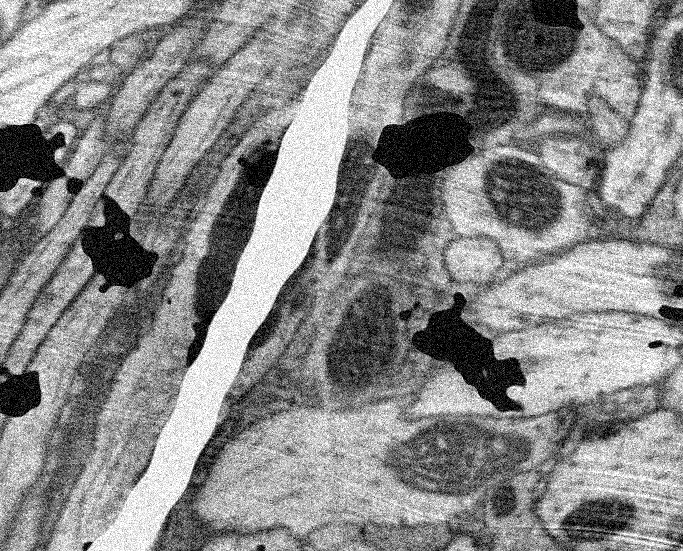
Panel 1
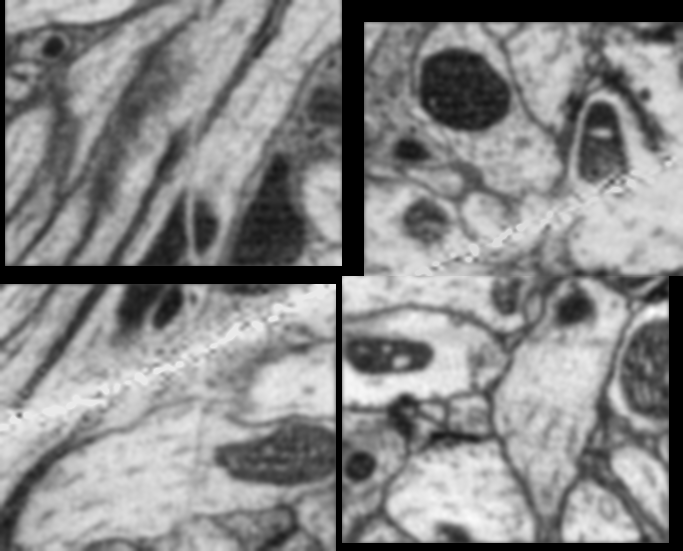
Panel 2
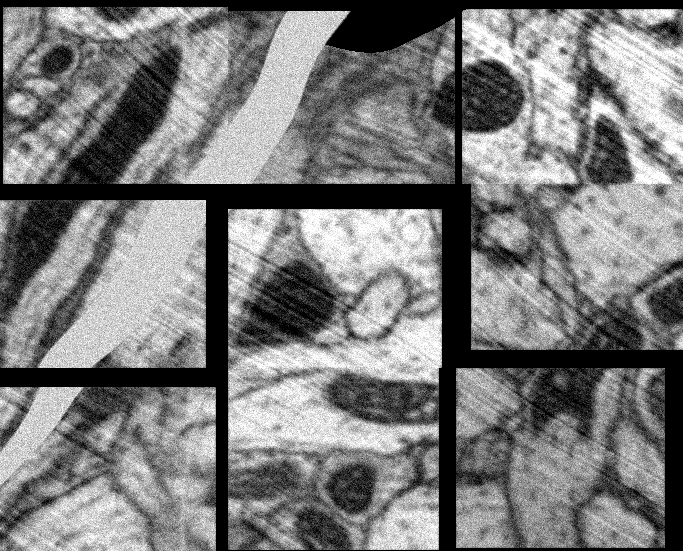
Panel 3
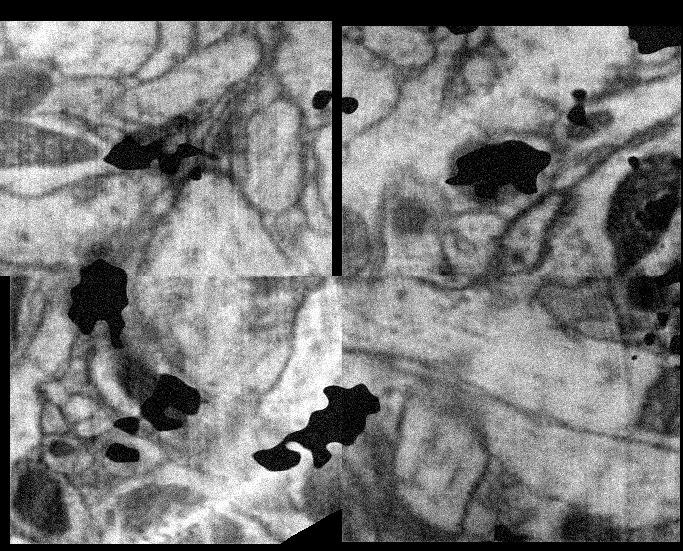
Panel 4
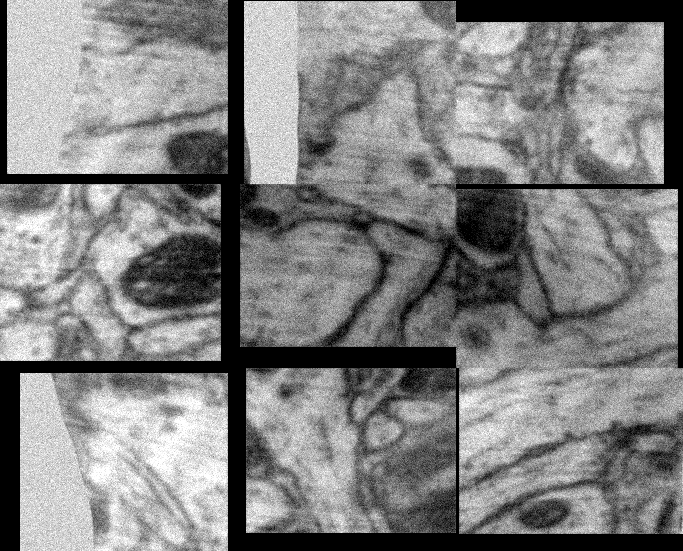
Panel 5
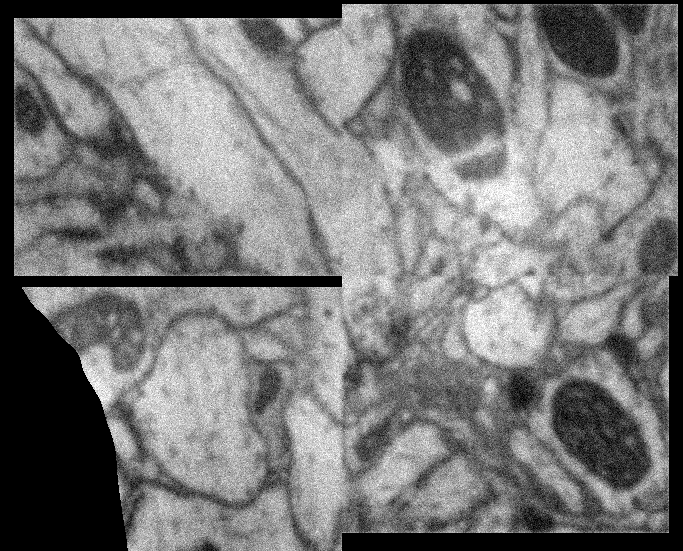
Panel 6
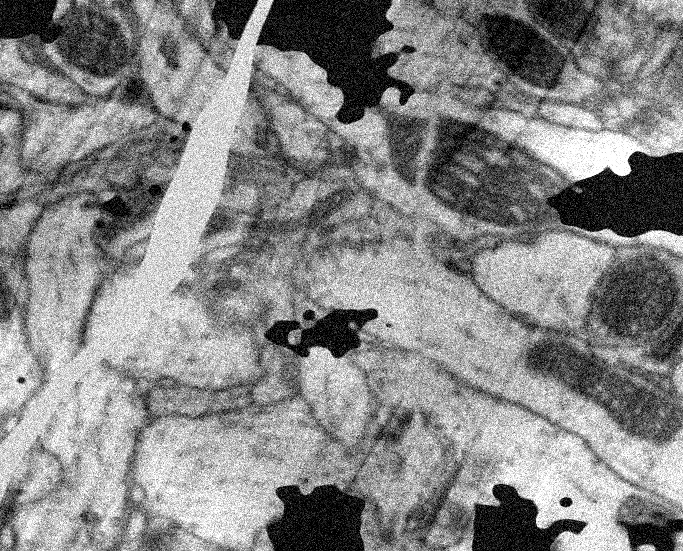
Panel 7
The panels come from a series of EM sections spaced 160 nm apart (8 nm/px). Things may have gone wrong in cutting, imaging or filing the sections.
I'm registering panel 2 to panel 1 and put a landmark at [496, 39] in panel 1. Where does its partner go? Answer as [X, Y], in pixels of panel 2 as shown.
[420, 88]

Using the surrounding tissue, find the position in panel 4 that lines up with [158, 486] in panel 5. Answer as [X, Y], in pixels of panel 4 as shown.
[261, 381]

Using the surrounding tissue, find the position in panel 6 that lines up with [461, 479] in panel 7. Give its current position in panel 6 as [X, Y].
[166, 164]

